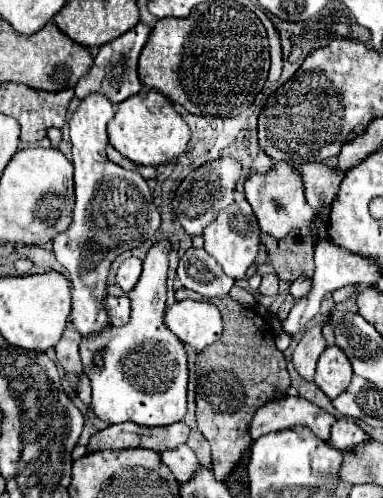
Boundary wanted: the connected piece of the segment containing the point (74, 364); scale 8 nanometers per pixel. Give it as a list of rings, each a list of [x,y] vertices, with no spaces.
[[[68,321],[64,335],[56,345],[58,363],[64,367],[66,373],[76,373],[76,375],[82,373],[82,361],[80,361],[80,353],[78,353],[80,339],[82,339],[80,333],[74,329],[72,321]]]

